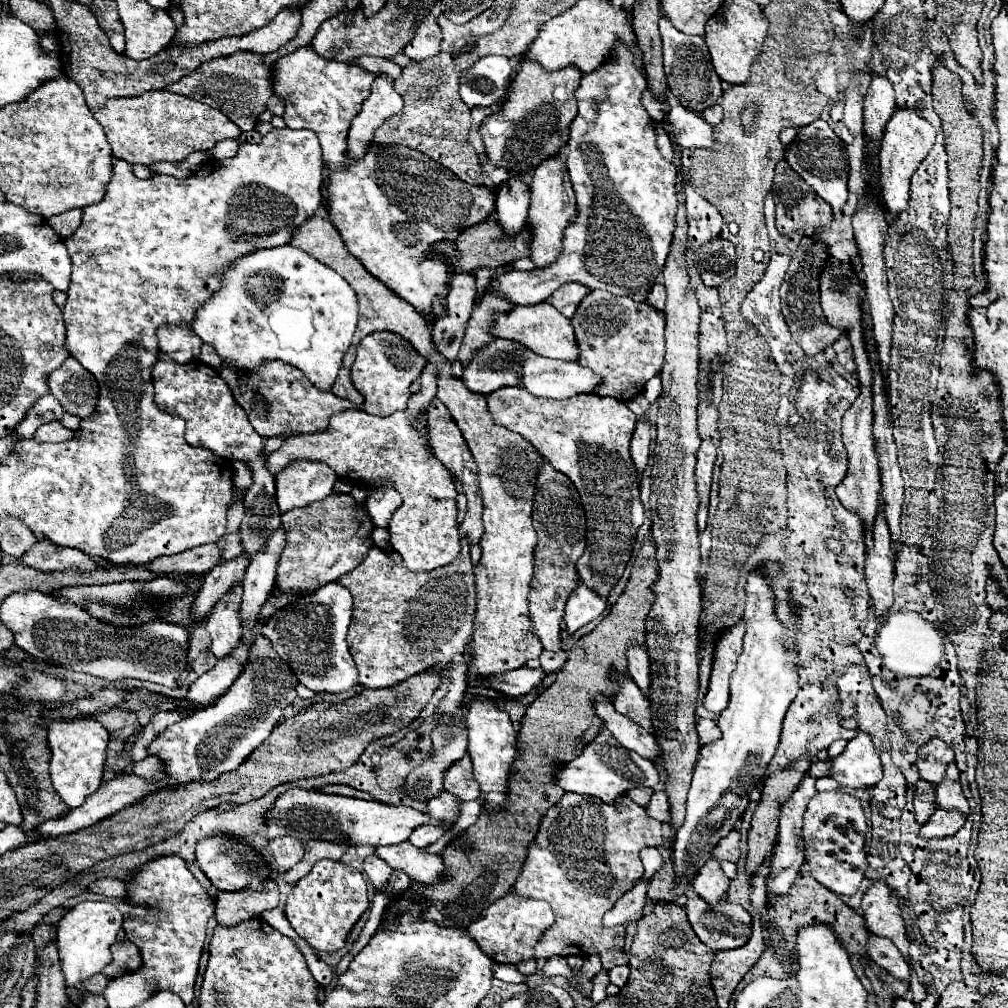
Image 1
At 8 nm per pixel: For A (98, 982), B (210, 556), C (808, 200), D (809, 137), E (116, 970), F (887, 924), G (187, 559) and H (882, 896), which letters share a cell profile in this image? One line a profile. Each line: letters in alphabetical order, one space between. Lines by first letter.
A
B G
C
D
E
F H

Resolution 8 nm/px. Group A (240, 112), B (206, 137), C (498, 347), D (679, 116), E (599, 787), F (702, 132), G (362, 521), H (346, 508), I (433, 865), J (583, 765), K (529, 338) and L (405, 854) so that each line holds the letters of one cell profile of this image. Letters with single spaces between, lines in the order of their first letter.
A
B
C
D F
E J
G H
I L
K

